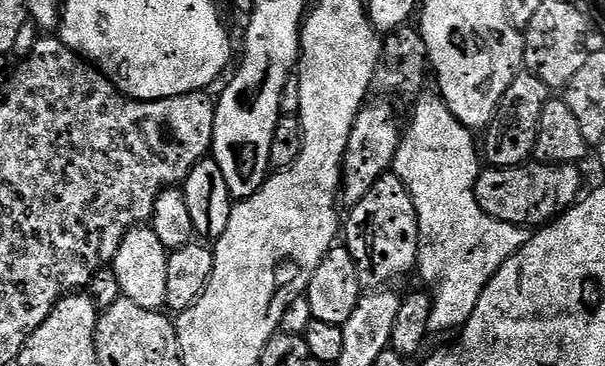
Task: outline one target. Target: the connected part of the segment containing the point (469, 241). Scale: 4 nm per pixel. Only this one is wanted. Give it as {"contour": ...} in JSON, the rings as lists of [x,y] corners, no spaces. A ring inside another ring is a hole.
{"contour":[[[438,93],[415,96],[416,108],[412,111],[412,120],[407,120],[400,148],[392,162],[392,171],[406,185],[410,197],[414,201],[414,209],[418,217],[418,253],[416,267],[418,275],[436,288],[431,288],[432,308],[428,318],[428,330],[452,331],[463,328],[470,321],[474,309],[478,305],[478,297],[486,289],[486,285],[506,265],[514,253],[518,253],[528,243],[530,231],[527,227],[515,227],[513,223],[503,223],[486,214],[476,200],[476,179],[482,170],[482,159],[478,154],[478,143],[472,140],[473,132],[450,113],[446,101]]]}

